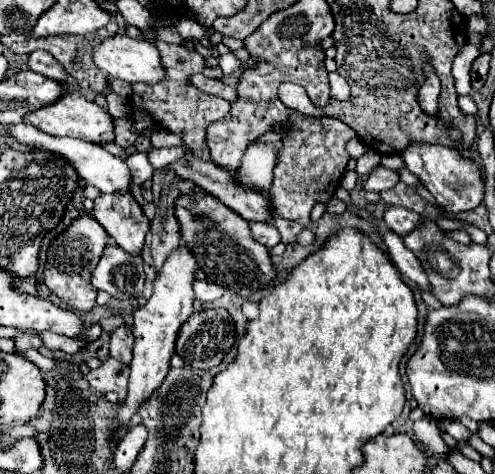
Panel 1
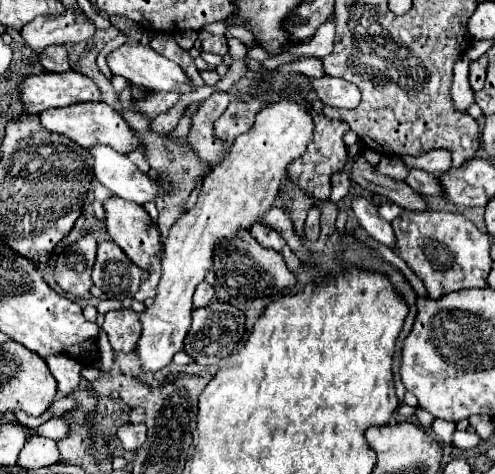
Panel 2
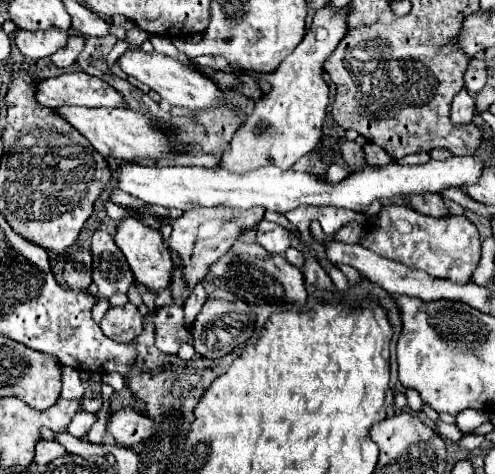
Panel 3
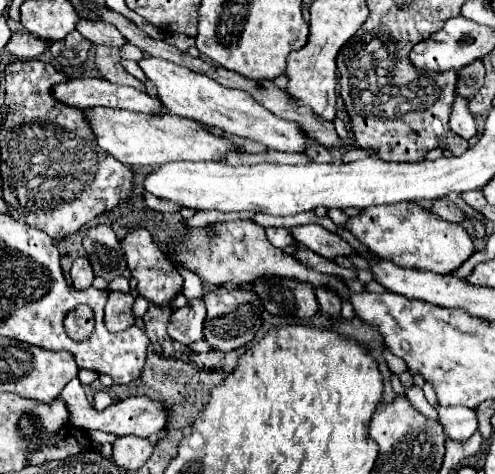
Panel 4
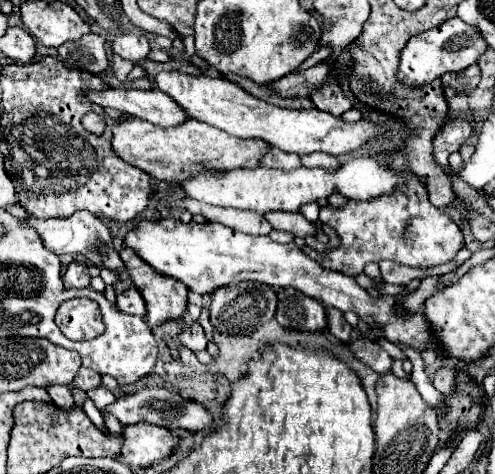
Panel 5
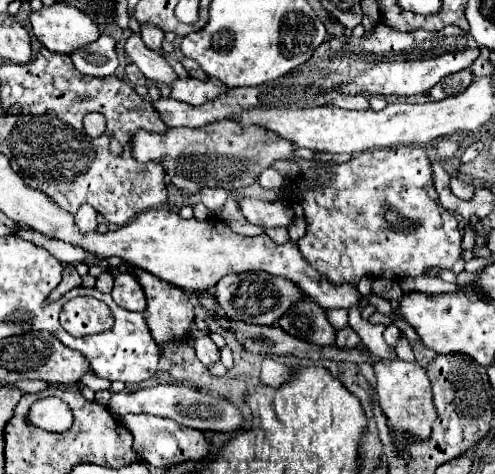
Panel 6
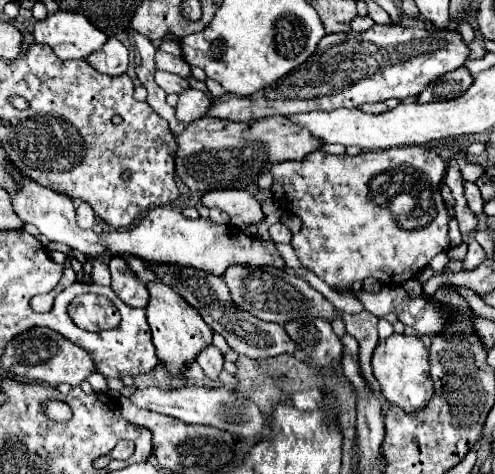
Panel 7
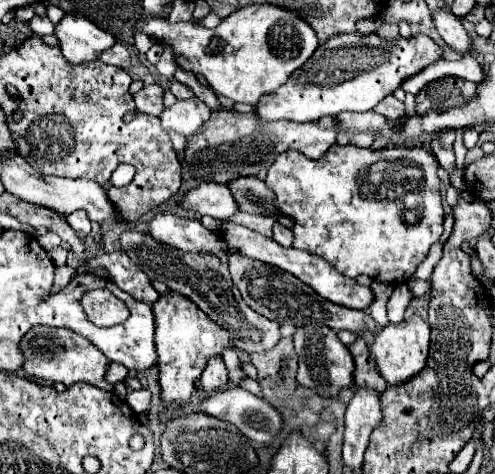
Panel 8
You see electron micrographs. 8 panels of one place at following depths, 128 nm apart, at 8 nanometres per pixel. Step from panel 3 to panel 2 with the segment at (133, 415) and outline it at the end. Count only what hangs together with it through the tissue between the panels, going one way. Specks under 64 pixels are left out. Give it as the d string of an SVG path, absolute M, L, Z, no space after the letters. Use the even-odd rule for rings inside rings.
M124 424L120 430L118 430L118 440L122 442L124 450L128 452L134 452L138 450L144 440L146 440L146 426L144 424Z

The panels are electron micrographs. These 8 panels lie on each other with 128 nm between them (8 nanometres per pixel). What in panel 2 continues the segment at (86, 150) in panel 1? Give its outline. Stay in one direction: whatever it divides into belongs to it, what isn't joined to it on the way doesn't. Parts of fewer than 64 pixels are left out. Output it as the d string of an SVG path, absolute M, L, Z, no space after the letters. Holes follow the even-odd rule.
M100 144L88 150L94 160L94 178L108 190L112 190L114 196L144 204L148 200L154 200L162 190L168 190L168 184L150 180L124 154L118 154L116 150Z

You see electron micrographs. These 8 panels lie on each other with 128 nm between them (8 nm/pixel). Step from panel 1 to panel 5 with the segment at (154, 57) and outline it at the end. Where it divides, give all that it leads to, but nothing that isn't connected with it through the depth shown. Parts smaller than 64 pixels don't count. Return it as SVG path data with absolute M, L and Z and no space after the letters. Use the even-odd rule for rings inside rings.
M162 70L154 76L154 82L160 92L166 92L190 118L216 126L238 138L260 138L270 146L280 148L282 152L294 154L310 154L310 152L326 152L332 156L348 154L374 138L382 126L374 126L370 122L358 120L354 124L346 124L336 116L330 116L320 110L284 110L276 108L268 102L262 102L248 92L244 92L234 82L220 76L192 76L180 70Z

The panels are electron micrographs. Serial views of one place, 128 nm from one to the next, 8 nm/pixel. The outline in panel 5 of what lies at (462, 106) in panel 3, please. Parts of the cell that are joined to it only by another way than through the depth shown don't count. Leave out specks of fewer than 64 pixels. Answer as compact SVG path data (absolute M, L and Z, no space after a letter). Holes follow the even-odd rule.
M454 118L448 122L434 138L434 160L440 166L448 166L448 156L452 152L458 152L460 144L466 142L472 134L472 126L464 118Z

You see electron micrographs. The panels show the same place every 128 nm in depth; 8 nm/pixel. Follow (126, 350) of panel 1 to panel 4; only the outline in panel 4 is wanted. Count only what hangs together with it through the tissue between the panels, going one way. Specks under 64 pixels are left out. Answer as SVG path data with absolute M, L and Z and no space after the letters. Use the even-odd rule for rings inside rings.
M110 292L106 308L104 308L104 326L116 334L116 332L124 332L124 328L130 328L132 324L136 324L132 306L134 306L132 294Z

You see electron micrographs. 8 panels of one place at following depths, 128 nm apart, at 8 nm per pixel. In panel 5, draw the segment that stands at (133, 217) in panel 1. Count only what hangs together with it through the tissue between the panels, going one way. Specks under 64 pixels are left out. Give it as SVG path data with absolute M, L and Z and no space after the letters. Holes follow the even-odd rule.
M122 248L120 258L126 264L136 290L146 302L150 326L158 326L168 318L182 318L188 302L188 288L184 288L184 284L154 272L154 268L144 264L132 248Z

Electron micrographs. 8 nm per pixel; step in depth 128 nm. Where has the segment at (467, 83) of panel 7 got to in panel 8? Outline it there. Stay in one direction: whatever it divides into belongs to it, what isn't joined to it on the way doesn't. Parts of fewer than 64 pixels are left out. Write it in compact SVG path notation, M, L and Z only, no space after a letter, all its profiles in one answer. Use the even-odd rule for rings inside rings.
M444 76L426 84L416 96L416 112L424 114L428 110L446 110L456 104L464 104L474 96L476 84L462 80L458 76Z

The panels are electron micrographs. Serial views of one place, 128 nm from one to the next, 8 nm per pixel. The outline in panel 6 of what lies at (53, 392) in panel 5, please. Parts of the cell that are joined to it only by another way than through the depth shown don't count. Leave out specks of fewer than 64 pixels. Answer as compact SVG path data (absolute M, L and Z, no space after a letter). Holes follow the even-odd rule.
M22 380L18 384L12 384L14 388L20 388L22 392L28 392L28 394L34 394L34 392L42 392L48 388L48 384L40 382L40 380Z

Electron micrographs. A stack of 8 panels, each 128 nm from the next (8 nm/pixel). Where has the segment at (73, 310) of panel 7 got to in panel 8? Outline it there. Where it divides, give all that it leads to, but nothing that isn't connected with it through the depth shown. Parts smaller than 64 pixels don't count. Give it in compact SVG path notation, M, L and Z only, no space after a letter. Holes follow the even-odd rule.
M88 290L82 296L82 308L96 326L122 324L128 318L128 308L110 290Z

